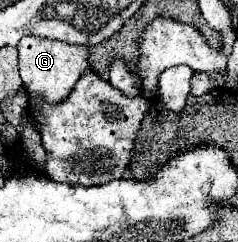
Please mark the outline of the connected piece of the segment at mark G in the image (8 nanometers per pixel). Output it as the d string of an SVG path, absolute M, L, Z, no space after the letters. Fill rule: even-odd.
M24 36L18 44L20 54L20 76L24 86L30 90L30 94L44 96L48 102L60 102L68 96L72 86L78 82L82 72L90 68L88 64L88 48L86 46L70 46L58 40L38 38L38 36Z

